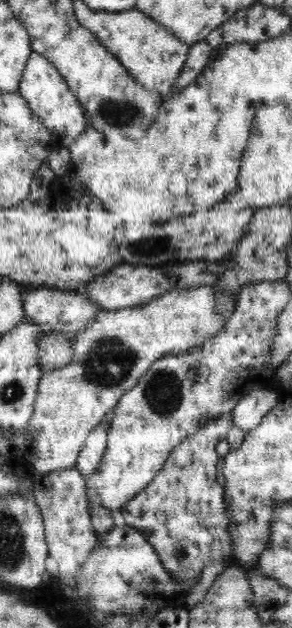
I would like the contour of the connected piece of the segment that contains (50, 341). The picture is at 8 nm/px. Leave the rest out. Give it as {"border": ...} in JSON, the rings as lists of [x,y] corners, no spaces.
{"border":[[[58,331],[46,333],[39,342],[39,365],[43,373],[68,366],[73,356],[71,339]]]}

